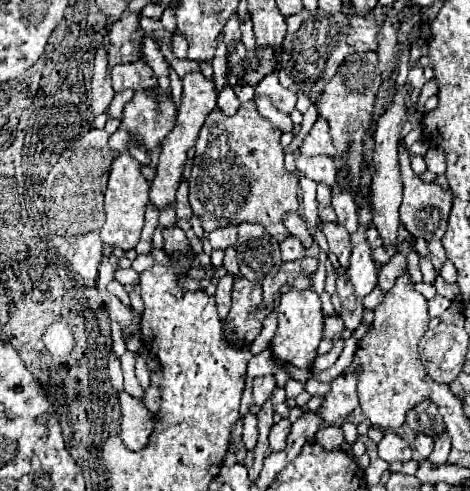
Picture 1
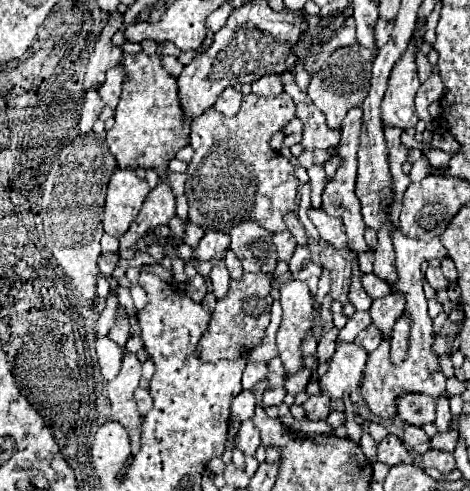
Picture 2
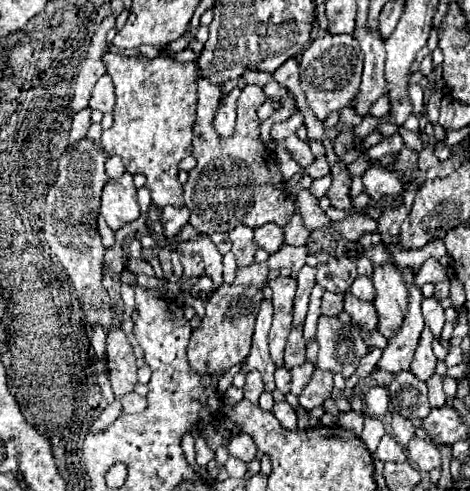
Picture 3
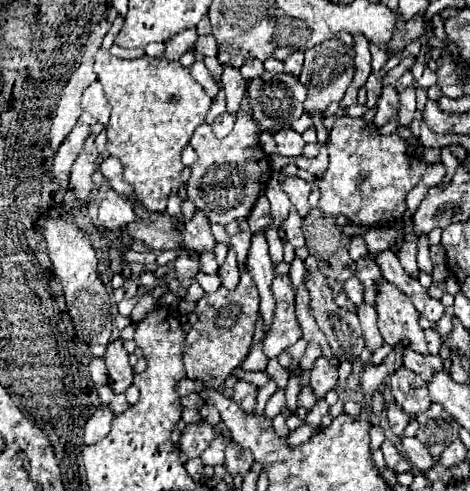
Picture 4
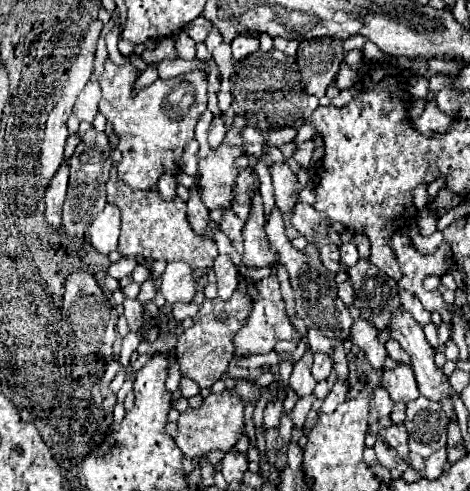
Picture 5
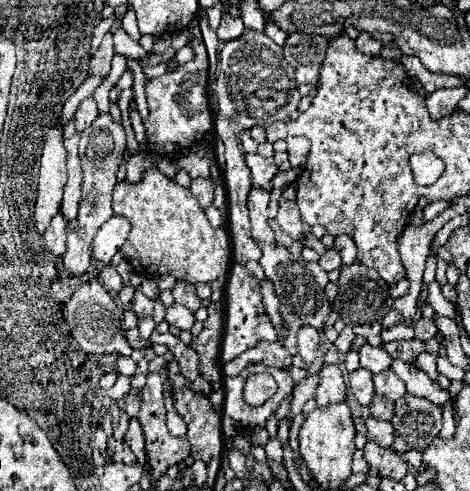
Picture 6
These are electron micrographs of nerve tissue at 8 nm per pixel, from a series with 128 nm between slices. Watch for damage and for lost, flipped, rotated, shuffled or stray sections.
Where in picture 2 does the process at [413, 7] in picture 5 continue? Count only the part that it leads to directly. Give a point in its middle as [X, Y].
[257, 42]

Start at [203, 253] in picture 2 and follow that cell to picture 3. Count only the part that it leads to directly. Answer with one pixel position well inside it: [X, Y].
[193, 267]

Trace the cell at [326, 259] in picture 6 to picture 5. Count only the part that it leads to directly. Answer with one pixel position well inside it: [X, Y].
[349, 256]

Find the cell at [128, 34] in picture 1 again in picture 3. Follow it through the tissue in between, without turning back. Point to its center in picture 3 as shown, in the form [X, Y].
[92, 70]

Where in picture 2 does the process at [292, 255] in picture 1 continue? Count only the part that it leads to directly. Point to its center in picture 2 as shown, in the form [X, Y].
[285, 243]

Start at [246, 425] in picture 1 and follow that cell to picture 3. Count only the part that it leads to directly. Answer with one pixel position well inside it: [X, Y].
[242, 448]

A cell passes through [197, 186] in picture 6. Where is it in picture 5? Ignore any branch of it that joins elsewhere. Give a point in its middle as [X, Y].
[197, 214]

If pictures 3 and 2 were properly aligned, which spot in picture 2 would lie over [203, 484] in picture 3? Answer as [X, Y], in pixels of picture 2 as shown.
[202, 484]

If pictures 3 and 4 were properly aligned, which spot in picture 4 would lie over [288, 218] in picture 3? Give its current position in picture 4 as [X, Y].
[288, 215]

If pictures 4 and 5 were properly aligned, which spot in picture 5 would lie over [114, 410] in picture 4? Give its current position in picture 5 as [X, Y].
[114, 409]

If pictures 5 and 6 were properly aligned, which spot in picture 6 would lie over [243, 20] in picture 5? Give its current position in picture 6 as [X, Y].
[235, 20]

